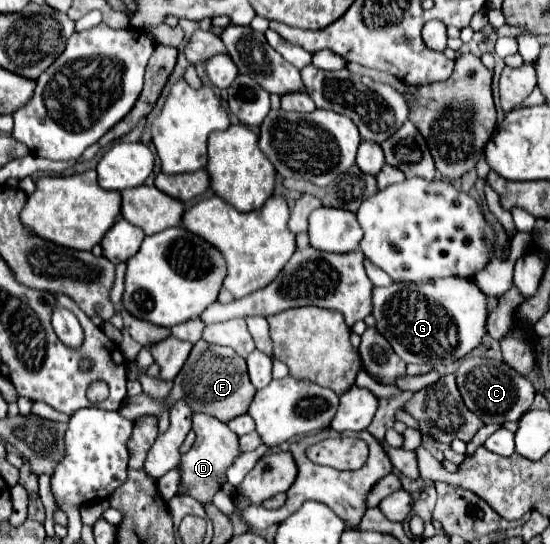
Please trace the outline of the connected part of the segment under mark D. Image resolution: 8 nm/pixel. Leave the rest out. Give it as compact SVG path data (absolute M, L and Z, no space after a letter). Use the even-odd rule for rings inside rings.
M194 414L192 422L194 422L192 430L196 432L196 442L186 454L182 454L182 462L180 462L182 476L180 476L178 492L196 498L204 506L212 504L212 500L218 492L224 492L228 498L232 498L236 488L230 482L226 482L226 470L234 464L234 460L238 456L242 456L240 444L238 444L238 434L232 432L224 422L220 422L212 416L206 416L206 414Z

